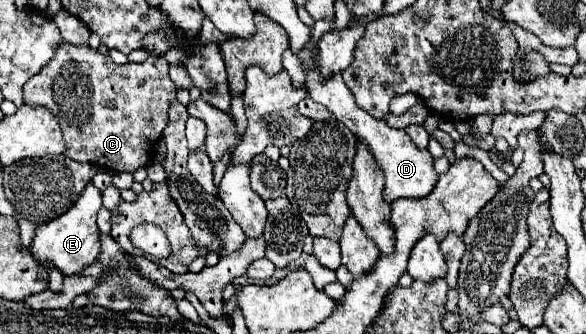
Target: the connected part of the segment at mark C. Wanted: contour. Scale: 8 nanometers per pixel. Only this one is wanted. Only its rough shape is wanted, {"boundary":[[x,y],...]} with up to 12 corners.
{"boundary":[[62,41],[26,81],[66,155],[152,159],[176,85],[164,57],[116,65]]}

